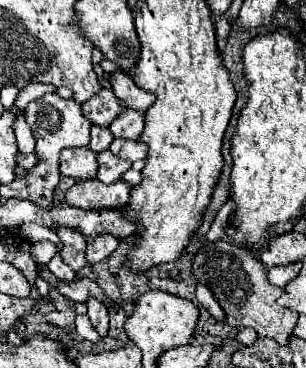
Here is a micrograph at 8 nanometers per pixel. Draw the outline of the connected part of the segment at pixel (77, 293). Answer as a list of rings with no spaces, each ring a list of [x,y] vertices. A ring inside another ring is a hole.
[[[40,265],[40,277],[42,277],[46,283],[50,283],[54,289],[58,289],[58,293],[62,293],[64,297],[72,299],[74,303],[84,303],[84,301],[92,295],[92,297],[100,299],[102,303],[110,305],[110,299],[108,299],[108,297],[102,293],[102,289],[100,289],[94,281],[90,281],[90,279],[58,281],[58,279],[46,269],[46,265]]]

